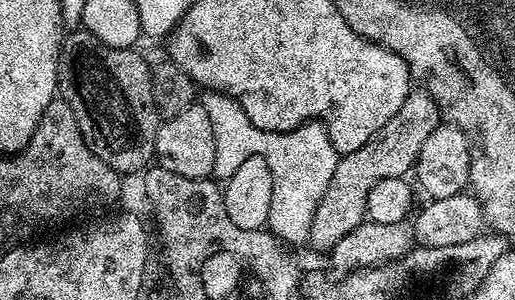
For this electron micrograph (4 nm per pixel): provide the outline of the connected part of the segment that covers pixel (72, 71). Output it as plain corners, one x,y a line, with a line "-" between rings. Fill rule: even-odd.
70,31
62,38
62,50
58,52
58,93
61,100
66,101
72,111
76,111
76,123
80,123
80,131
88,147
120,175
134,173
137,169
145,170
154,157
160,118
152,99
150,70
151,66
146,65
138,51
108,47
108,43
100,43
100,39
91,33

